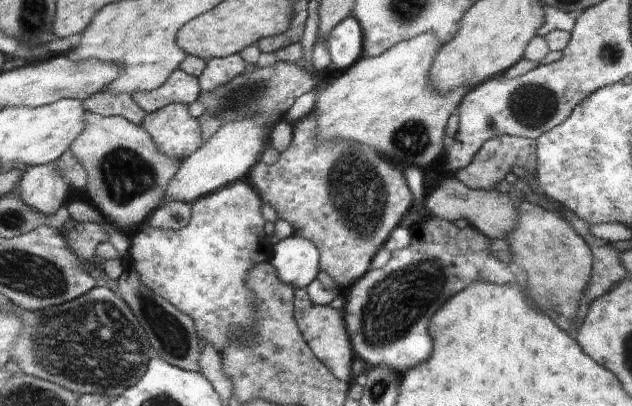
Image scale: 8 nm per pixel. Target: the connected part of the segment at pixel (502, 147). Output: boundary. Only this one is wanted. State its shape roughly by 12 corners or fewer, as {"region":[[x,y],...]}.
{"region":[[498,135],[454,176],[473,189],[521,166],[534,173],[538,142]]}

